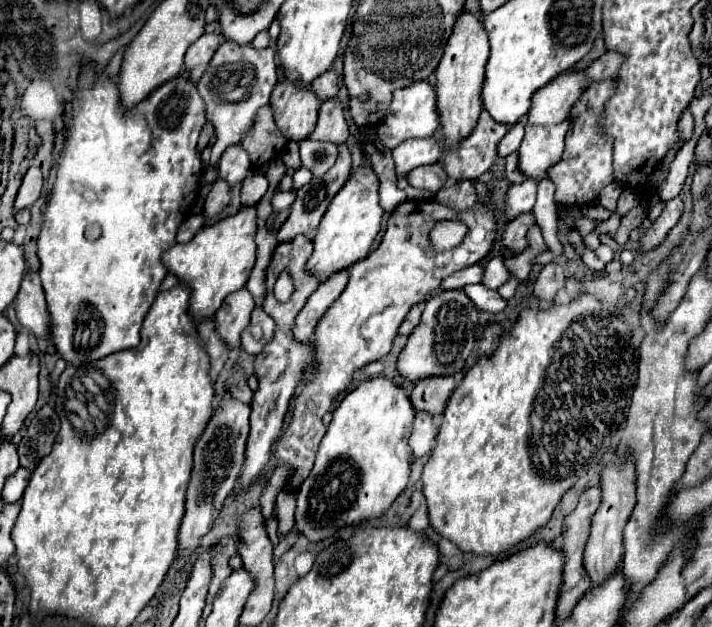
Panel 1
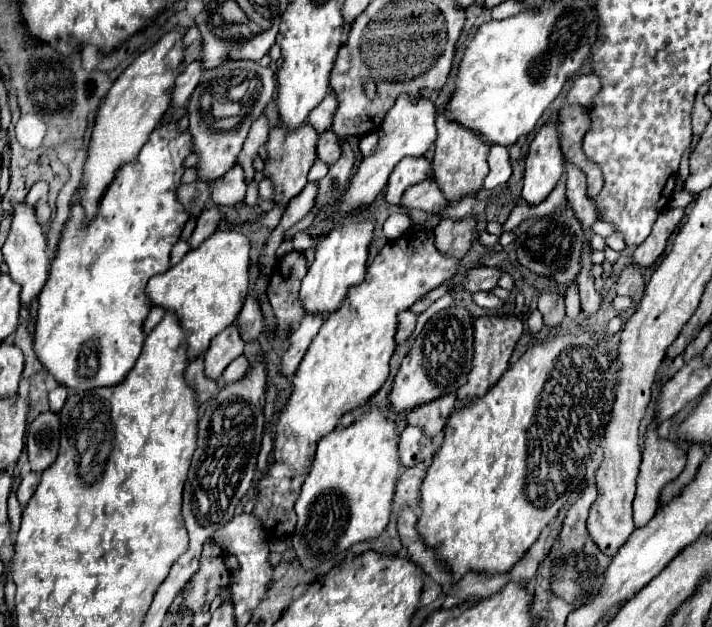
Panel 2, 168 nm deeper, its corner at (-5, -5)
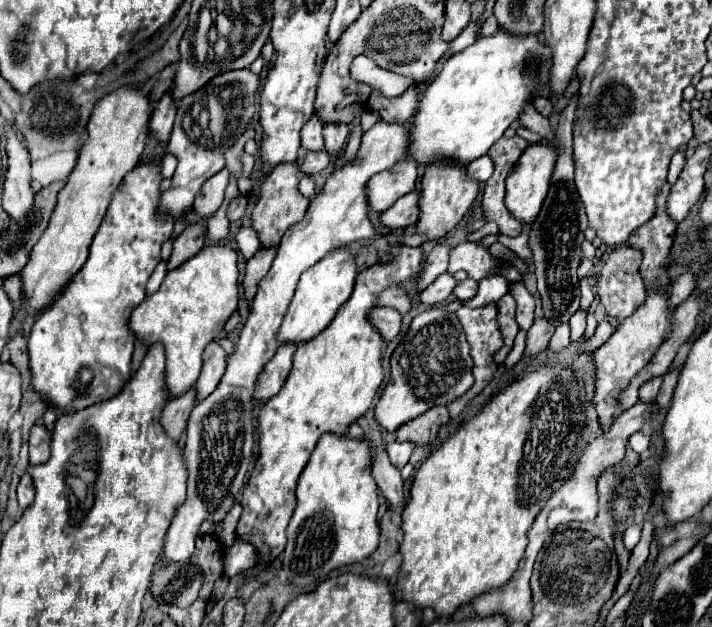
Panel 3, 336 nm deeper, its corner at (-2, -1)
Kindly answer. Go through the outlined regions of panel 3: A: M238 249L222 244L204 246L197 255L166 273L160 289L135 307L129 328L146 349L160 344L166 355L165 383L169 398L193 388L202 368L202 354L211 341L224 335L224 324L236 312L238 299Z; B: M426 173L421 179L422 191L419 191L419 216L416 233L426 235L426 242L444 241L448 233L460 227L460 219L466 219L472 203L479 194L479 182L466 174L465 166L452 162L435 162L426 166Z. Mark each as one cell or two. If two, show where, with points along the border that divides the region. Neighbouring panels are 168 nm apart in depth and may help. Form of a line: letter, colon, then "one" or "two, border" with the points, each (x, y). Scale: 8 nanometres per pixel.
A: one
B: one

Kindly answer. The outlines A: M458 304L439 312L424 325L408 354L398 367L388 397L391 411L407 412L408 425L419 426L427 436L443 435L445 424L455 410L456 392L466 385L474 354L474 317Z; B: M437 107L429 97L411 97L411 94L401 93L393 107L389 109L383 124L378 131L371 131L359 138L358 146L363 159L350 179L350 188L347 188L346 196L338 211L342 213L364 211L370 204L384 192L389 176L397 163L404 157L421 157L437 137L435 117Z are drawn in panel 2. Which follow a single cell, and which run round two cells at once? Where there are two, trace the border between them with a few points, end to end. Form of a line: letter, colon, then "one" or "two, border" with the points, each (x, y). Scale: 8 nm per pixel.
A: two, border (455, 393), (444, 393), (423, 404), (418, 404), (407, 412)
B: two, border (378, 131), (376, 147), (370, 155), (363, 158)

